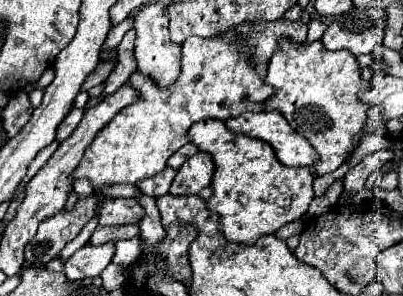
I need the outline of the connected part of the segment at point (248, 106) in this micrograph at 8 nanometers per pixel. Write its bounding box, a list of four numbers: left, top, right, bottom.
[73,20,307,188]

